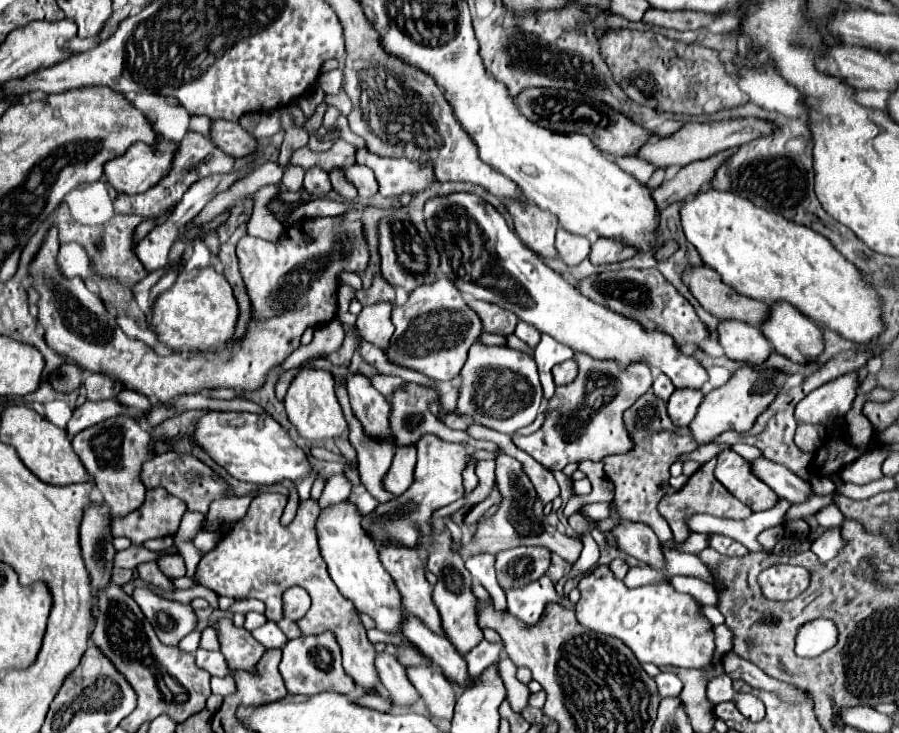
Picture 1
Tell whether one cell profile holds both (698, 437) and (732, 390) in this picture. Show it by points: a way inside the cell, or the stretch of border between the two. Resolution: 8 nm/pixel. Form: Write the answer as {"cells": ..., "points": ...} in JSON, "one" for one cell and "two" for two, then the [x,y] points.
{"cells":"one","points":[[716,417]]}

